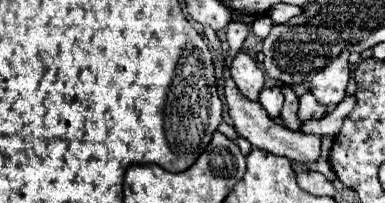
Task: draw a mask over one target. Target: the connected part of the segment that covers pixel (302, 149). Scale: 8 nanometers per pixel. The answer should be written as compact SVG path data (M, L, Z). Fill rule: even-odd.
M227 54L227 56L225 56L225 66L223 66L223 72L225 72L225 102L227 102L227 110L229 110L231 124L233 124L233 128L237 130L237 134L243 136L243 138L247 138L247 140L253 144L253 148L261 148L261 150L267 150L267 152L277 154L277 156L285 156L285 158L295 160L295 162L307 162L307 164L317 162L320 157L322 137L285 130L283 126L275 124L275 122L267 116L267 112L263 112L263 108L261 108L259 102L249 102L247 98L243 98L241 92L237 92L235 82L233 82L231 74L229 74L231 60L233 60L233 56Z

